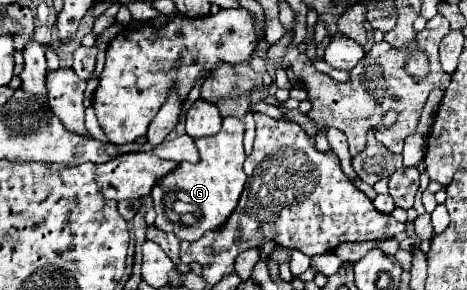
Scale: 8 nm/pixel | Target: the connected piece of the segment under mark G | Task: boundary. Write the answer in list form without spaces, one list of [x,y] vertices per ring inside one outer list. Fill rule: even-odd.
[[[227,116],[223,118],[221,130],[215,136],[195,138],[195,146],[199,150],[199,162],[179,162],[177,168],[167,172],[159,182],[155,182],[151,196],[157,212],[155,226],[163,232],[173,232],[179,240],[195,240],[201,238],[209,230],[217,230],[237,206],[239,194],[245,186],[245,150],[243,150],[245,124],[239,118]],[[193,214],[197,218],[195,224],[183,224],[181,216]]]

